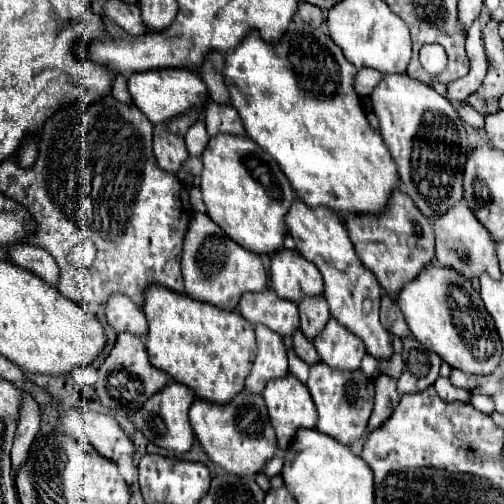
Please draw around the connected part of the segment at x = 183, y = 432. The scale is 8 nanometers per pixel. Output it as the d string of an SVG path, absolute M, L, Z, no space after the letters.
M169 383L163 391L159 391L159 395L153 395L147 405L143 405L135 415L133 415L133 421L135 421L135 427L155 445L167 449L167 451L173 451L173 453L187 453L191 449L191 443L193 443L193 427L189 423L189 407L191 403L195 401L195 393L181 385L181 383Z

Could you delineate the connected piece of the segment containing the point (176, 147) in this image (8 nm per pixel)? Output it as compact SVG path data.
M161 131L159 135L155 135L153 141L153 151L157 157L157 163L163 171L167 173L177 173L183 165L183 161L189 157L187 147L185 147L185 139L167 131Z

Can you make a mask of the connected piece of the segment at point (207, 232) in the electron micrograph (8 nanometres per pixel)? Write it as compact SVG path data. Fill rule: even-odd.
M195 213L183 239L181 273L185 281L185 293L203 303L211 303L225 311L235 311L243 293L265 291L267 271L257 255L243 251L233 239L225 237L219 225L215 225L205 213Z

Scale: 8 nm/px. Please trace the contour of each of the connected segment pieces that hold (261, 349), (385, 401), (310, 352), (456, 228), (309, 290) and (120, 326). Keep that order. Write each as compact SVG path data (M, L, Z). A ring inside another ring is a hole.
M255 327L257 333L257 359L251 375L247 377L247 391L261 395L267 381L285 377L287 371L287 347L279 335L267 331L267 327Z
M379 375L375 379L375 407L373 407L373 413L371 413L371 419L369 419L369 427L367 427L367 433L363 435L363 439L357 439L353 445L351 445L351 451L355 455L361 453L363 449L363 443L365 443L365 437L369 435L369 431L381 427L393 413L393 409L399 405L399 391L397 391L397 381L389 375Z
M297 331L293 335L293 349L295 349L297 357L303 359L307 365L313 365L313 363L319 363L321 361L319 359L319 353L313 347L313 343L307 343L307 339L303 339L303 333L301 331Z
M465 201L459 203L459 207L453 207L451 211L447 211L447 215L441 215L439 219L435 219L433 225L435 225L435 239L437 239L435 259L441 267L455 269L469 281L483 273L491 275L493 279L501 279L495 241L491 239L491 235L487 235L487 229L479 223L479 219L471 215L471 209L467 207Z
M281 249L271 257L271 287L281 299L295 303L305 297L323 295L319 269L297 251Z
M115 295L107 301L105 305L105 315L109 325L121 333L133 333L133 335L147 335L147 319L135 303L131 303L129 297L125 295Z

